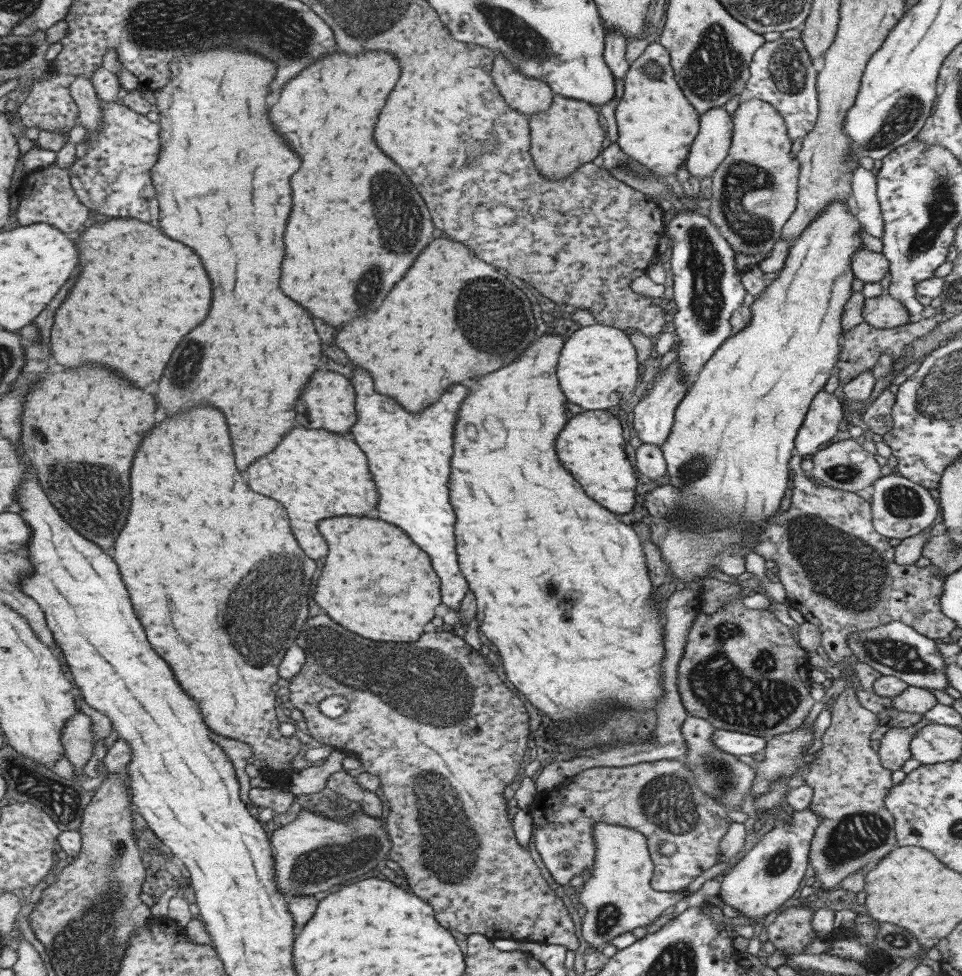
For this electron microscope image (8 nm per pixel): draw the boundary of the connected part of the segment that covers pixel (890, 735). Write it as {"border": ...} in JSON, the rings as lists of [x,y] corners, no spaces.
{"border":[[[921,719],[909,728],[891,728],[891,730],[887,730],[881,736],[879,750],[876,753],[880,765],[891,771],[899,770],[903,763],[911,757],[909,742],[911,742],[912,737],[919,728],[923,728],[927,724],[930,724],[928,720]]]}

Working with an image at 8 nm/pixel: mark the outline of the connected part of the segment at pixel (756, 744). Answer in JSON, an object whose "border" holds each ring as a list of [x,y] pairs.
{"border":[[[715,729],[711,734],[711,743],[721,751],[733,757],[751,755],[765,750],[767,740],[763,737],[755,737],[749,734],[740,734],[727,730]]]}

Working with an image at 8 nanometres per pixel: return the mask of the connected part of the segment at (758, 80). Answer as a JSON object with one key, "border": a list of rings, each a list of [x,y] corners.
{"border":[[[779,38],[764,43],[752,54],[745,88],[751,98],[768,102],[783,117],[791,141],[804,137],[815,124],[818,104],[816,72],[822,68],[822,56],[811,61],[799,39]]]}

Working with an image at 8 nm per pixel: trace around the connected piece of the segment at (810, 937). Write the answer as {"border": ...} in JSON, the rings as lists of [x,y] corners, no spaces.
{"border":[[[810,905],[786,907],[766,927],[766,941],[787,955],[801,954],[803,948],[818,938],[811,927],[813,913]]]}

